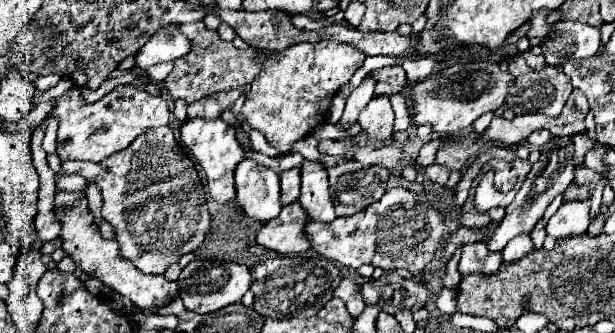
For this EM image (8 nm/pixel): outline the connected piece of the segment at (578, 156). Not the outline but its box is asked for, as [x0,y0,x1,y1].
[571,134,593,164]

